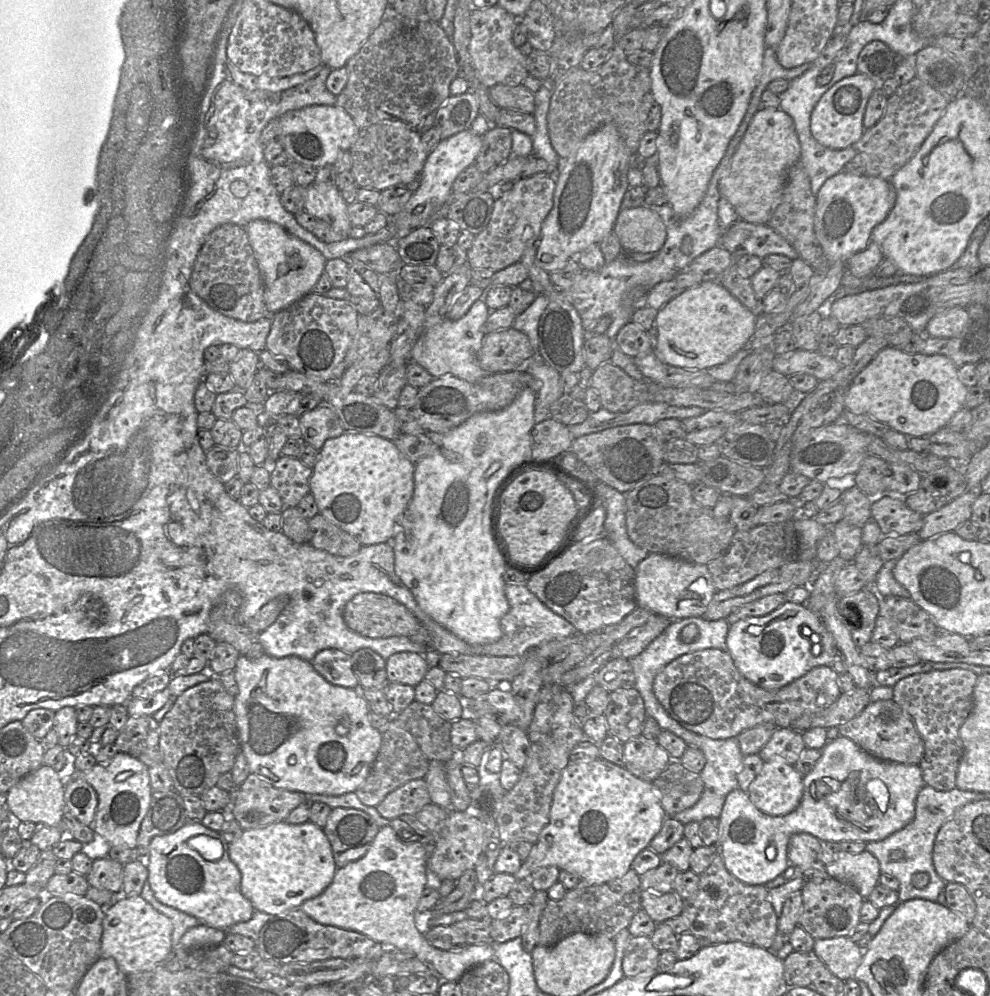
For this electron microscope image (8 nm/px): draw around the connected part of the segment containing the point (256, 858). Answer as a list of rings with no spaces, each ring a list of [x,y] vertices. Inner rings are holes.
[[[281,821],[244,830],[242,835],[228,846],[229,857],[241,873],[242,894],[251,902],[255,911],[271,916],[299,908],[304,901],[320,895],[331,884],[337,870],[332,848],[323,828],[310,821],[302,824]]]

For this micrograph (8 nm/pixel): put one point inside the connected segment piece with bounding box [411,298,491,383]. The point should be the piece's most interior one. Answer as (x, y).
(449, 348)

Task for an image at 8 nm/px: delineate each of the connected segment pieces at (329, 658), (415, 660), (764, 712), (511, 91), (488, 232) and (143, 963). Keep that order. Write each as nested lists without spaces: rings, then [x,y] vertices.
[[[329,648],[319,651],[310,663],[329,683],[355,689],[359,684],[352,670],[351,655],[339,649]]]
[[[397,652],[386,661],[387,682],[401,683],[415,687],[430,668],[424,655],[414,652]]]
[[[714,648],[685,654],[667,664],[656,675],[653,690],[668,714],[680,725],[712,739],[737,737],[745,730],[764,723],[771,723],[777,728],[793,729],[795,720],[829,707],[842,694],[839,676],[833,667],[816,667],[783,688],[766,690],[750,682],[739,672],[727,650]]]
[[[523,84],[494,85],[489,89],[489,96],[499,108],[514,109],[529,114],[533,114],[535,110],[535,94]]]
[[[555,176],[516,180],[509,191],[495,200],[488,225],[475,236],[472,247],[467,251],[469,267],[492,269],[495,273],[518,262],[525,249],[539,241],[542,224],[553,207],[555,189]]]
[[[140,895],[121,899],[105,912],[101,957],[113,958],[127,976],[153,970],[164,965],[164,959],[172,950],[172,933],[172,921]]]

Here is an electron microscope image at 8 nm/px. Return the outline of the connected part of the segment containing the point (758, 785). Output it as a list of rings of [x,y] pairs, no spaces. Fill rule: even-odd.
[[[784,760],[765,761],[748,789],[751,802],[770,816],[784,816],[800,804],[803,792],[802,776]]]

